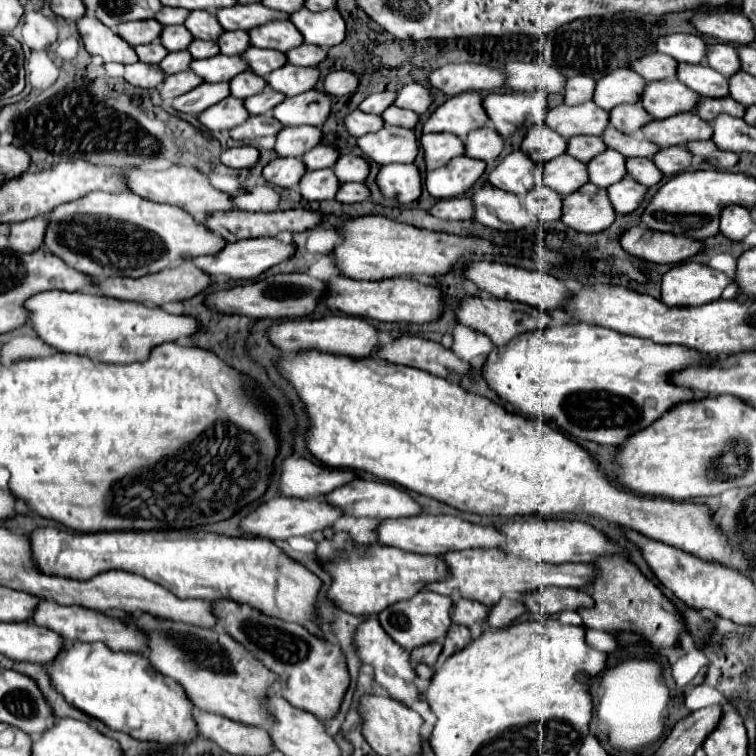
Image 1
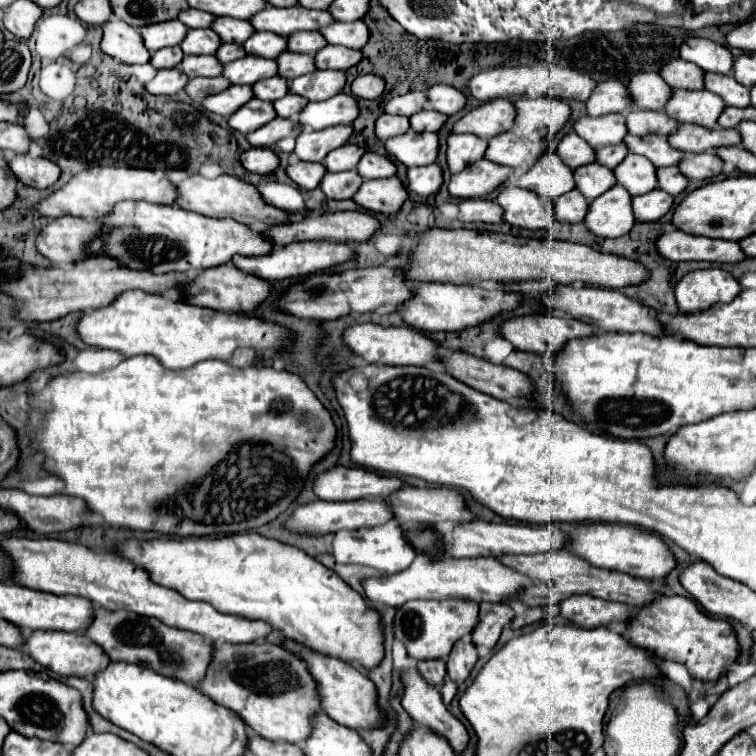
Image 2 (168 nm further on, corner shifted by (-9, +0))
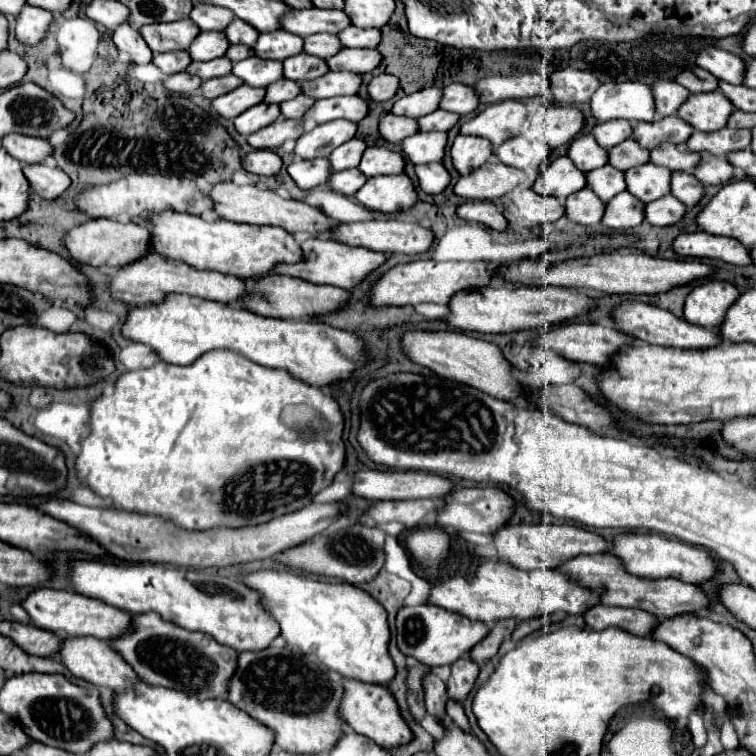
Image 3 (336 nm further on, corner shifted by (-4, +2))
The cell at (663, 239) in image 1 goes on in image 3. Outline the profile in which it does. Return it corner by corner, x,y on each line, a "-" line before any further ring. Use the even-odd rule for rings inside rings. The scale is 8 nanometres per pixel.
685,232
673,240
673,252
691,258
713,258
727,264
747,266
751,264
749,250
735,238
713,236
707,232

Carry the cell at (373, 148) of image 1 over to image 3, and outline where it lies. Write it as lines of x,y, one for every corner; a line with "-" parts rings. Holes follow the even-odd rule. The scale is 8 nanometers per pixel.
417,132
401,142
405,156
413,164
429,164
441,162
445,154
447,132

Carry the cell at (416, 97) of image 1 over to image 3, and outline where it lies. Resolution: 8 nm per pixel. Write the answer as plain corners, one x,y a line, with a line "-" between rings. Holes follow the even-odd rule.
449,84
443,88
443,96
439,108
455,114
469,114
477,108
479,100
475,98
475,90
465,84

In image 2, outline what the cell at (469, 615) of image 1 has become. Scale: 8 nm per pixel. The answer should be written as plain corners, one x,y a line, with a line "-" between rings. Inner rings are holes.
480,604
480,624
472,632
474,646
494,648
502,628
510,624
514,618
514,610
508,604

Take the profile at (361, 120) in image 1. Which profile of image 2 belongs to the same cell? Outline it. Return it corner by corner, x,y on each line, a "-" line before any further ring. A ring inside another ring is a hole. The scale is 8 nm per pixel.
382,114
376,122
376,136
384,142
392,136
404,134
410,130
410,122
406,116
390,116
390,114

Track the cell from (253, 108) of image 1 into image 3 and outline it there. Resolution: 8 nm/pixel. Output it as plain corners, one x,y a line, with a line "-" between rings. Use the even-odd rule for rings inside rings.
299,94
293,100
285,100
285,102
279,104
281,116
285,116
285,118
303,118
303,114
313,106
313,102
315,100
305,96
305,94

